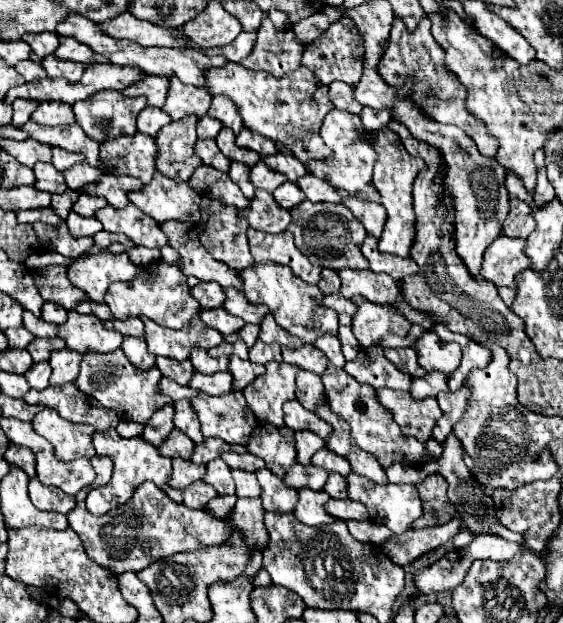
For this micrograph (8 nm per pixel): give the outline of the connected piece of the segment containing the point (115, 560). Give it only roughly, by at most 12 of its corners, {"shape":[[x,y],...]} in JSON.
{"shape":[[142,483],[98,533],[78,493],[86,555],[116,575],[220,545],[226,523]]}

